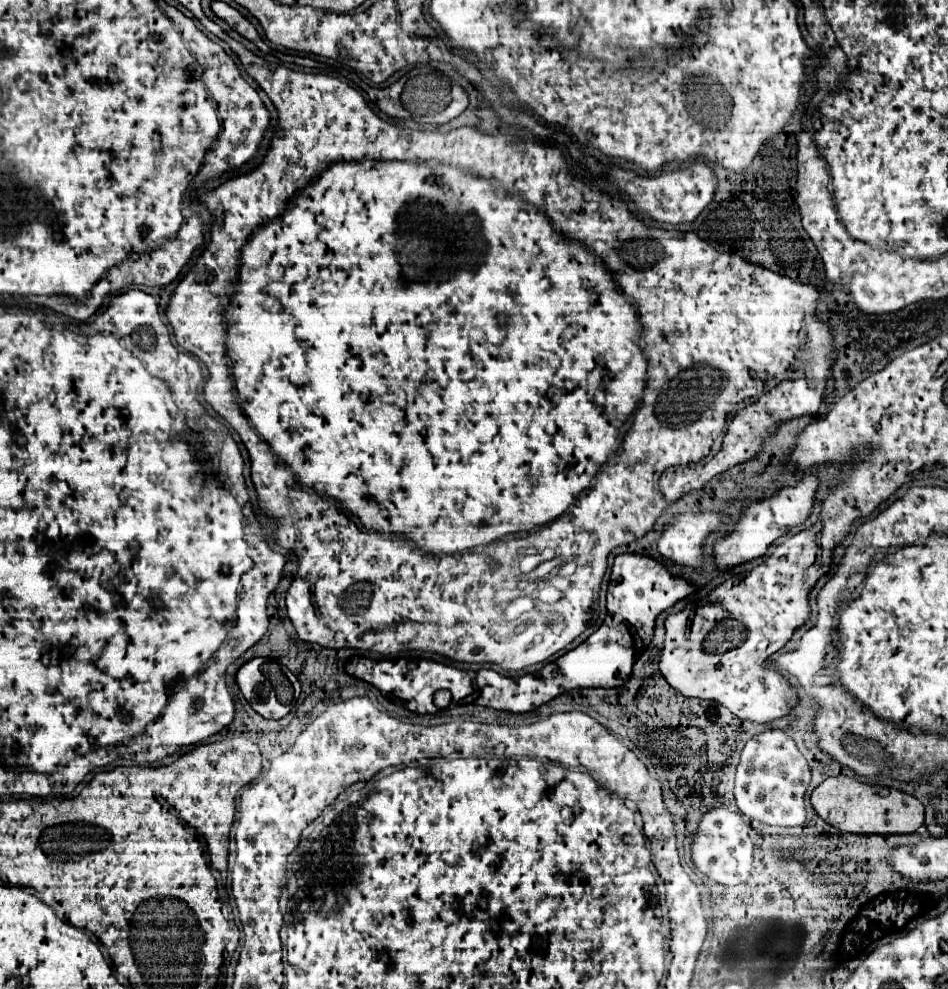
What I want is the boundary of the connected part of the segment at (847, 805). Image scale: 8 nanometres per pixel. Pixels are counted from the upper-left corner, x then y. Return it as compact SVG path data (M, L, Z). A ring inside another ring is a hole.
M844 775L822 781L812 791L810 803L826 823L848 833L914 833L924 823L924 807L916 797L896 789L888 789L888 795L880 795L872 783L860 783Z

